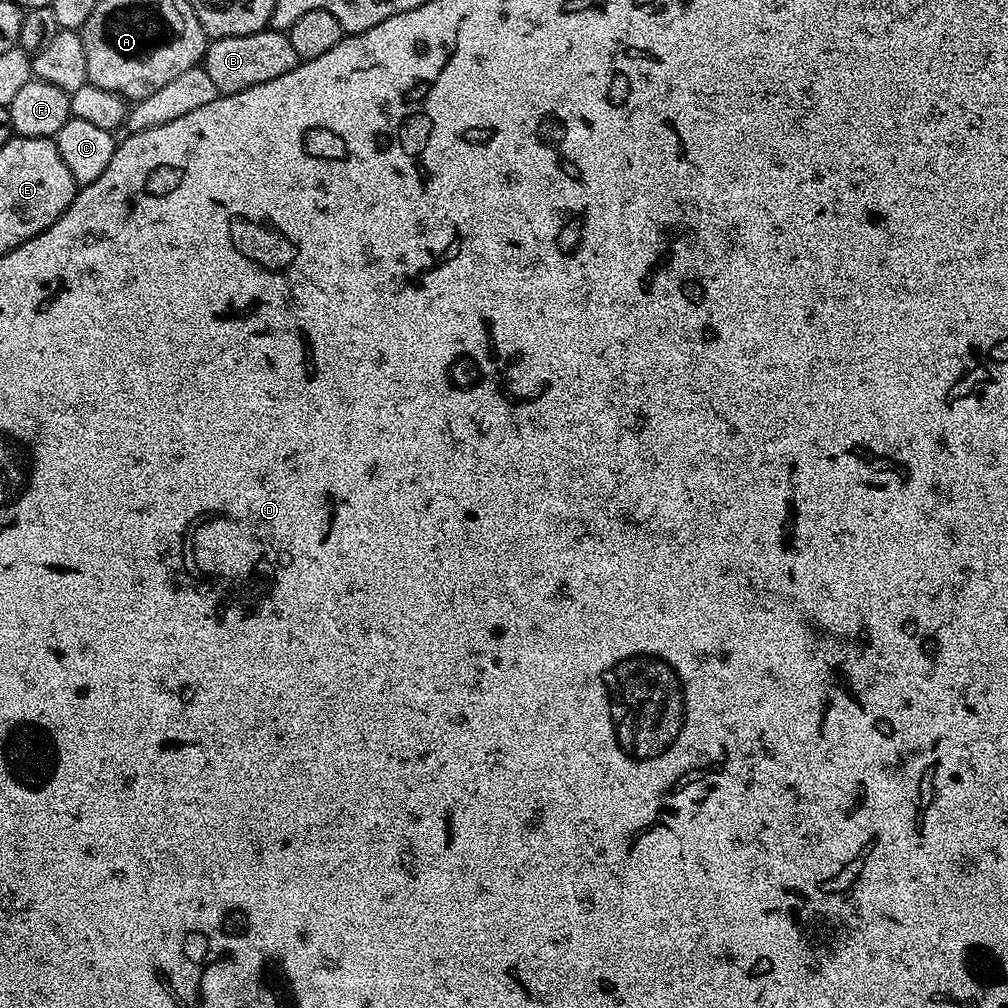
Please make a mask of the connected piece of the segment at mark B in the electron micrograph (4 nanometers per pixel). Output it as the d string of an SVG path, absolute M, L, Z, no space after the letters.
M265 30L254 34L213 39L204 50L202 66L206 70L206 74L210 74L217 93L227 94L250 90L250 86L262 86L262 82L271 82L274 78L282 78L282 74L290 74L290 70L297 68L301 62L300 56L294 52L294 46L290 46L288 35L275 30Z

